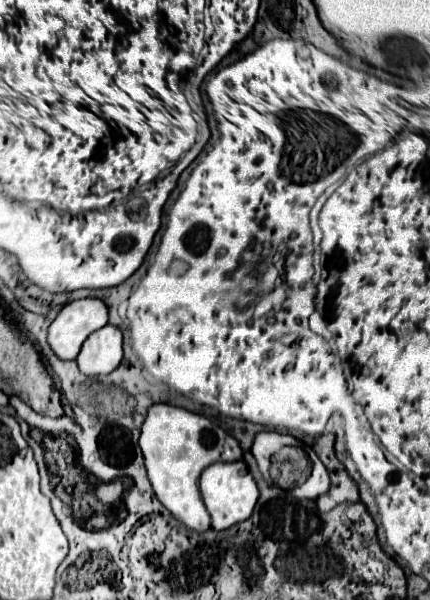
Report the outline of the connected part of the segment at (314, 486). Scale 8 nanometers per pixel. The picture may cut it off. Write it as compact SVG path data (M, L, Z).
M315 456L313 472L305 484L295 488L295 496L303 500L317 500L321 494L327 494L327 492L329 492L329 472L321 464L321 460Z

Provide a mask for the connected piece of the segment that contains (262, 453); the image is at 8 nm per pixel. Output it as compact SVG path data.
M259 432L259 434L255 436L255 442L253 442L251 452L253 452L253 456L257 458L259 470L261 470L261 474L265 476L265 480L267 480L267 476L269 476L269 464L271 464L271 456L273 456L277 450L281 450L281 448L285 446L285 442L287 442L287 436L281 436L281 434L275 434L275 432Z

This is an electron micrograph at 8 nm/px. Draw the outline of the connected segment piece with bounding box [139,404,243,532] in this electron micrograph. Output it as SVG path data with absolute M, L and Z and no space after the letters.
M153 404L143 422L139 446L145 456L145 468L153 484L153 492L161 504L187 528L195 532L209 530L211 518L199 494L199 476L209 464L241 460L243 452L239 442L217 422L201 414L171 404Z

